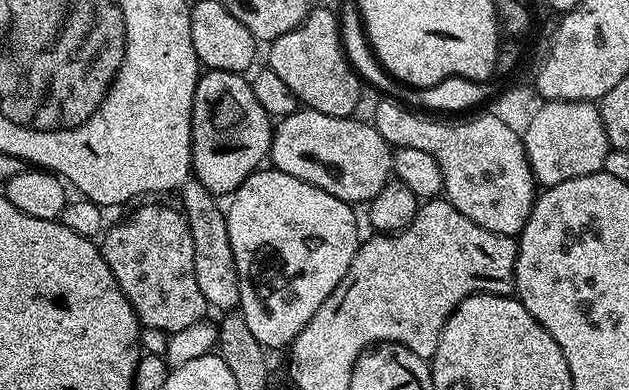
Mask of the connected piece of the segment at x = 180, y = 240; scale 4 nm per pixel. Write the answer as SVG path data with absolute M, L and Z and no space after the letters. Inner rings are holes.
M148 203L130 212L121 223L111 224L103 232L104 243L99 244L114 281L118 281L141 324L167 333L194 326L206 312L202 289L194 278L196 238L187 218L176 211L160 203Z

